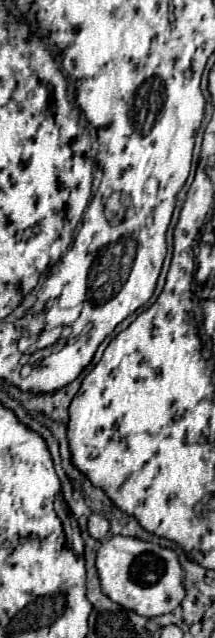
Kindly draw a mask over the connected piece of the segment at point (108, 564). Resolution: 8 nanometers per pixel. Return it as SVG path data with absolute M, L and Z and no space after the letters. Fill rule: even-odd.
M109 536L97 552L101 590L117 604L141 616L155 618L173 612L185 598L183 568L173 550L129 536Z

